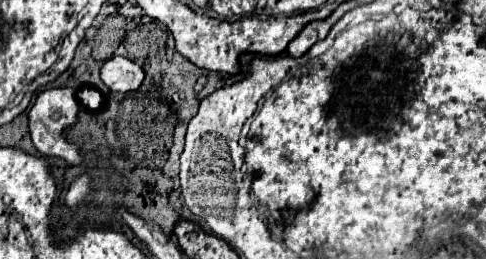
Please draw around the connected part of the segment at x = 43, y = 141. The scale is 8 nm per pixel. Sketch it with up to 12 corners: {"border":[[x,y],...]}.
{"border":[[73,89],[39,93],[29,113],[41,155],[81,165],[79,149],[63,137],[77,123]]}

